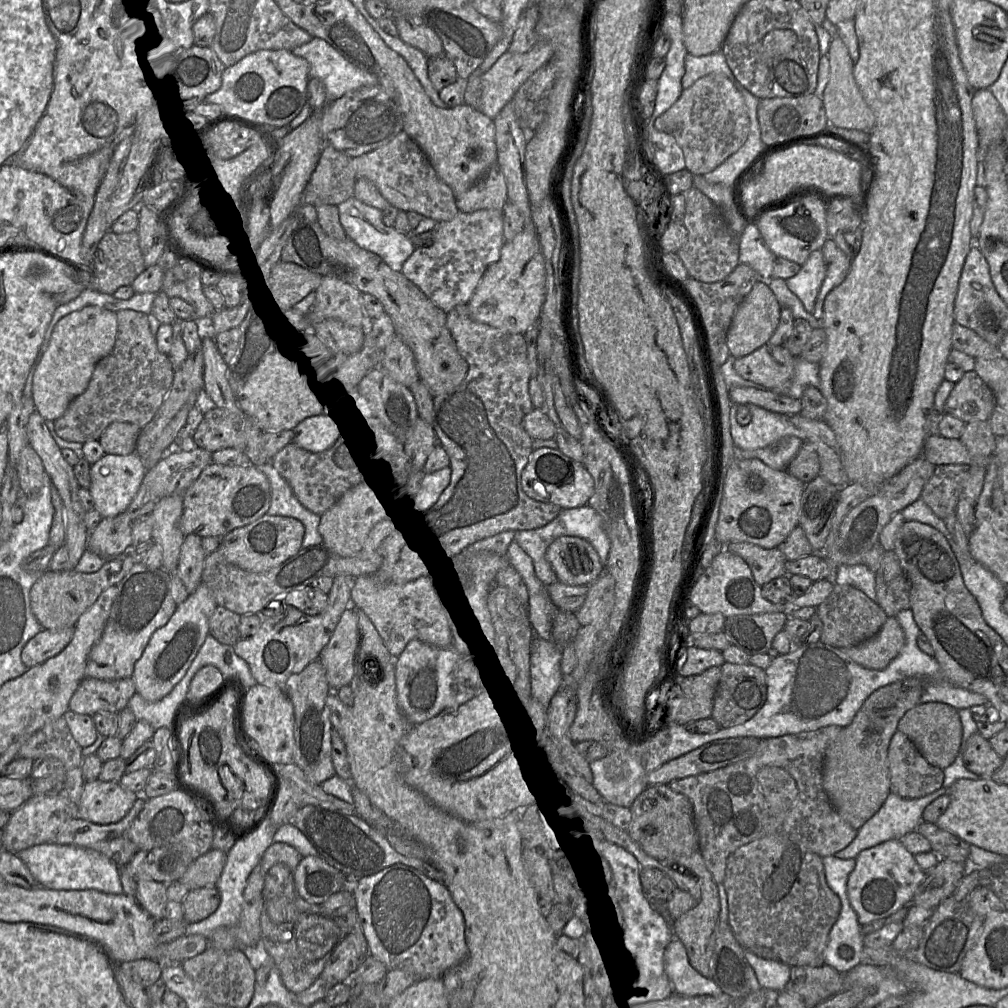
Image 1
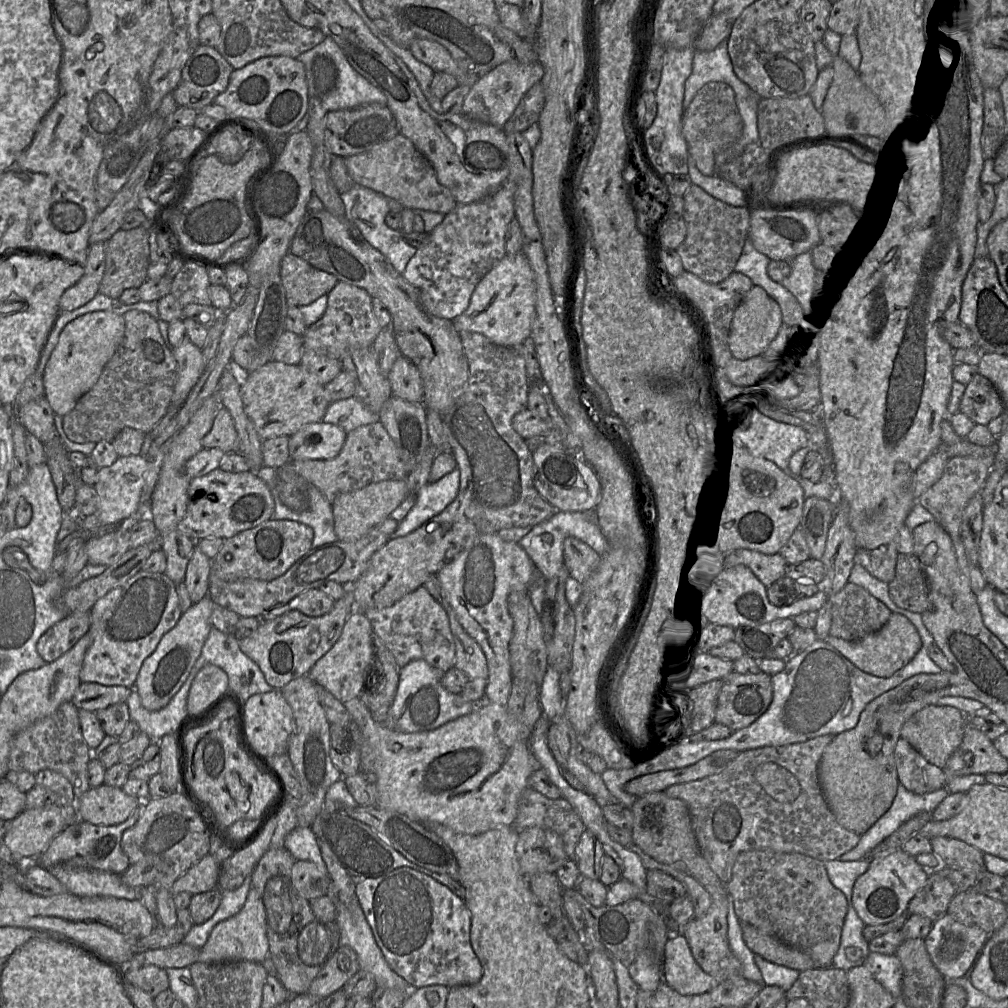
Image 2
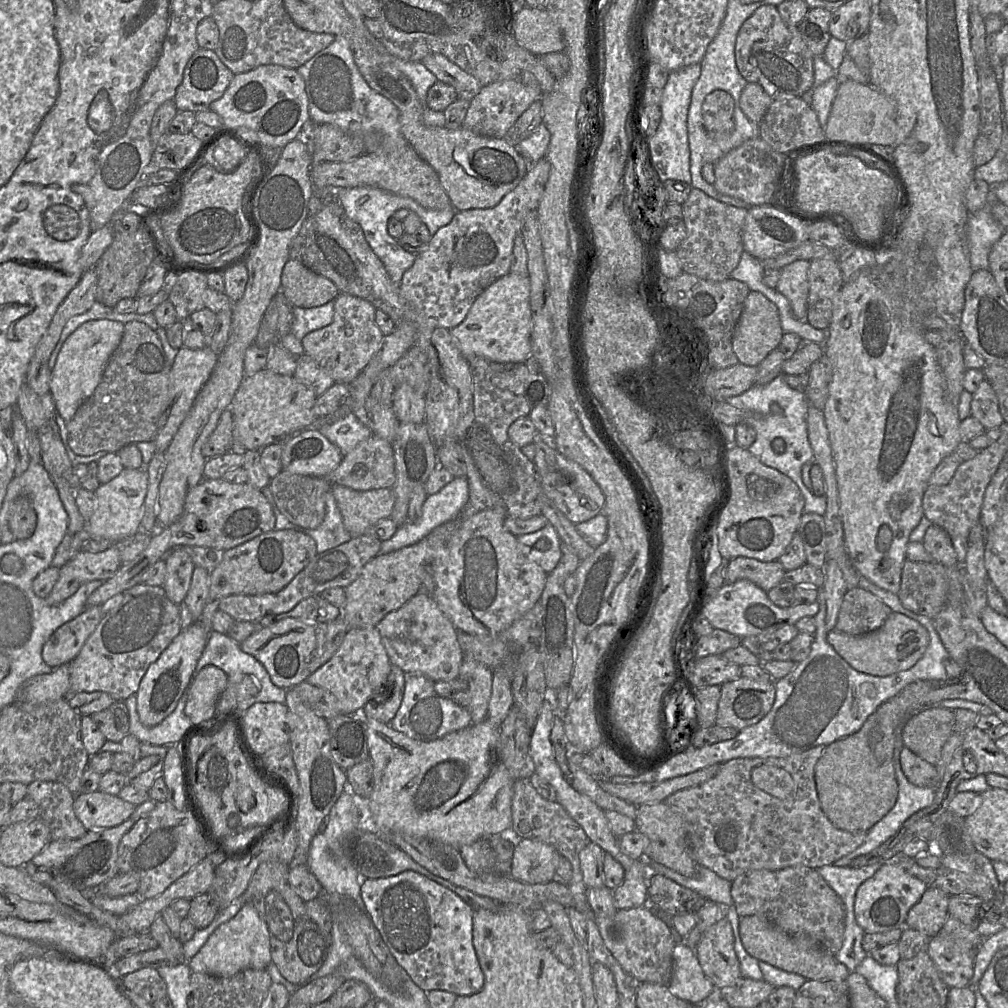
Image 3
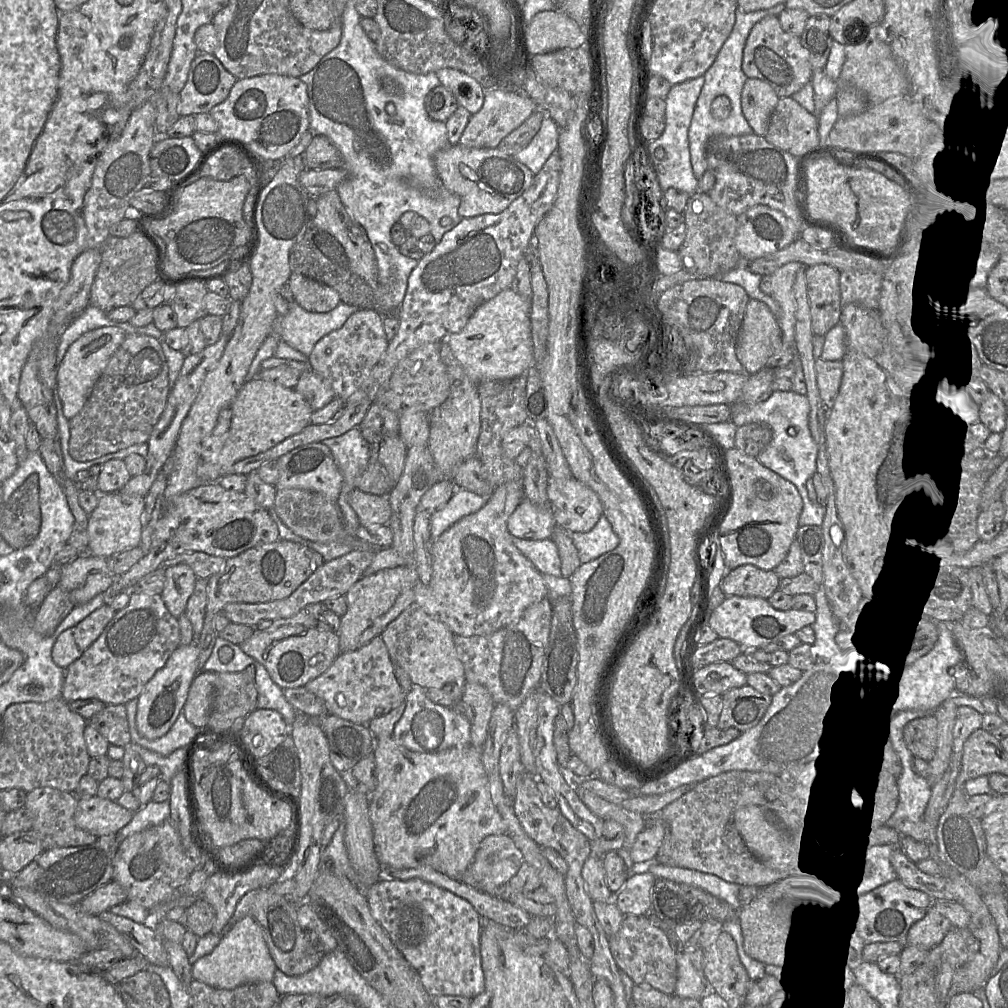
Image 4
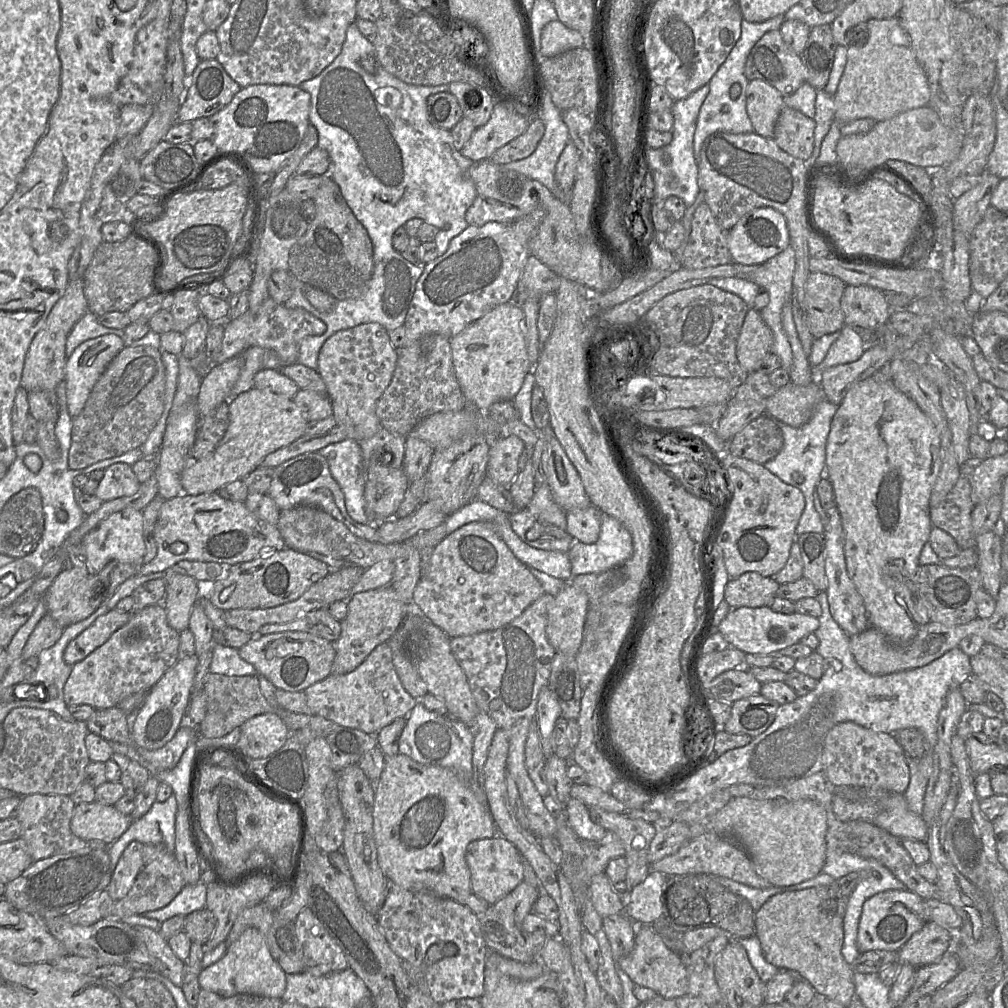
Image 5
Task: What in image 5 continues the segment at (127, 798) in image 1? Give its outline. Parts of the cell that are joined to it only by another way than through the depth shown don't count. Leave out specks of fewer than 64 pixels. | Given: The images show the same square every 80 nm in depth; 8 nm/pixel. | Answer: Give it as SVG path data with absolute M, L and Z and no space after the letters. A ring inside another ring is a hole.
M94 800L75 805L70 829L81 839L110 845L128 829L131 822L131 816L120 813L114 805L100 804Z

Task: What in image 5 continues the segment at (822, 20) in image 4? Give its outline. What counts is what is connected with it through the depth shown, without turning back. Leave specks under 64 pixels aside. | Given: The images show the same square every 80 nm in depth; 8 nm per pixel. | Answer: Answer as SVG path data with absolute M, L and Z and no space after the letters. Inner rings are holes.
M831 25L810 29L807 44L800 56L806 68L806 82L816 90L824 89L828 83L837 46Z

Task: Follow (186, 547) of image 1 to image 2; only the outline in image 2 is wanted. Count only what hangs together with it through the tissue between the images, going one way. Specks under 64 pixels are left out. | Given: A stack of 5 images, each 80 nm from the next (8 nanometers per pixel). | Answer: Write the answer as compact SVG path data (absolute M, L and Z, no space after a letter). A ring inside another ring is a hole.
M196 543L192 556L188 562L183 581L192 604L199 602L202 598L208 595L211 563L212 560L197 548Z

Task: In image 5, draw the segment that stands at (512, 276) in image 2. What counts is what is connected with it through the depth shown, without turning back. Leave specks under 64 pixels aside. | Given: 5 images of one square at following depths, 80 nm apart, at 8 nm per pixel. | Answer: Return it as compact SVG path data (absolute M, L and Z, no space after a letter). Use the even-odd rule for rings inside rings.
M512 302L501 304L462 332L450 338L452 363L456 379L466 401L481 412L486 412L495 402L513 400L519 392L524 378L531 371L524 337L524 315L521 307Z

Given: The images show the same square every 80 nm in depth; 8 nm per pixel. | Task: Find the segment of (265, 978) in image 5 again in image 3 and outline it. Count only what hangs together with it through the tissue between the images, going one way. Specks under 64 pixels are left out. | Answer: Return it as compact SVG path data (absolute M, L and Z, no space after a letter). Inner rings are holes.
M245 903L229 921L222 923L188 964L191 972L232 977L245 969L266 970L271 964L269 934L253 905Z

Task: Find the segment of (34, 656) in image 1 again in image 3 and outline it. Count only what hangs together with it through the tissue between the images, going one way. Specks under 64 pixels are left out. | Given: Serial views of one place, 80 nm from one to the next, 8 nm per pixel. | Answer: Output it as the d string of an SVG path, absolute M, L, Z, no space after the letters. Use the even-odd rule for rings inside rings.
M93 606L61 625L42 648L44 662L52 668L70 663L79 654L103 617L100 606Z

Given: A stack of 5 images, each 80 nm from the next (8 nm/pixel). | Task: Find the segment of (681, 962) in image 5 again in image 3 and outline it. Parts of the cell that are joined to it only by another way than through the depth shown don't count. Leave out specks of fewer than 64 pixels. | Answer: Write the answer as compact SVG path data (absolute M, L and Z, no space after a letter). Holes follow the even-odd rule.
M646 906L618 909L613 916L595 917L595 921L605 946L636 984L669 986L676 943L667 925L654 917Z

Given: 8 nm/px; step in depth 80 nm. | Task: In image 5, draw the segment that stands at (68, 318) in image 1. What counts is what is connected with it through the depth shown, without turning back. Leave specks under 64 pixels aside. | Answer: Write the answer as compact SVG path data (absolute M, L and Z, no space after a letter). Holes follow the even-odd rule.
M105 334L81 343L68 357L64 381L68 412L72 418L83 410L91 390L124 347L123 338Z

